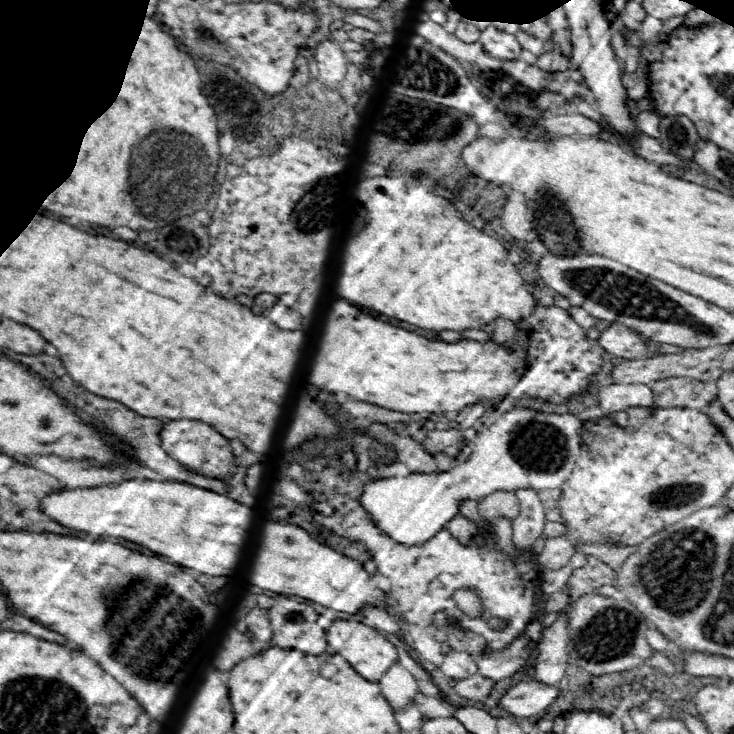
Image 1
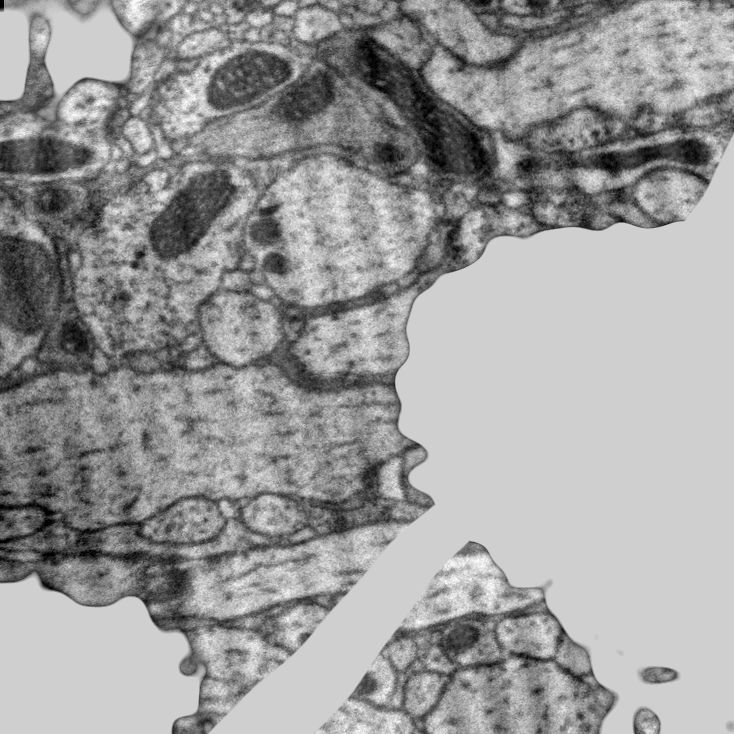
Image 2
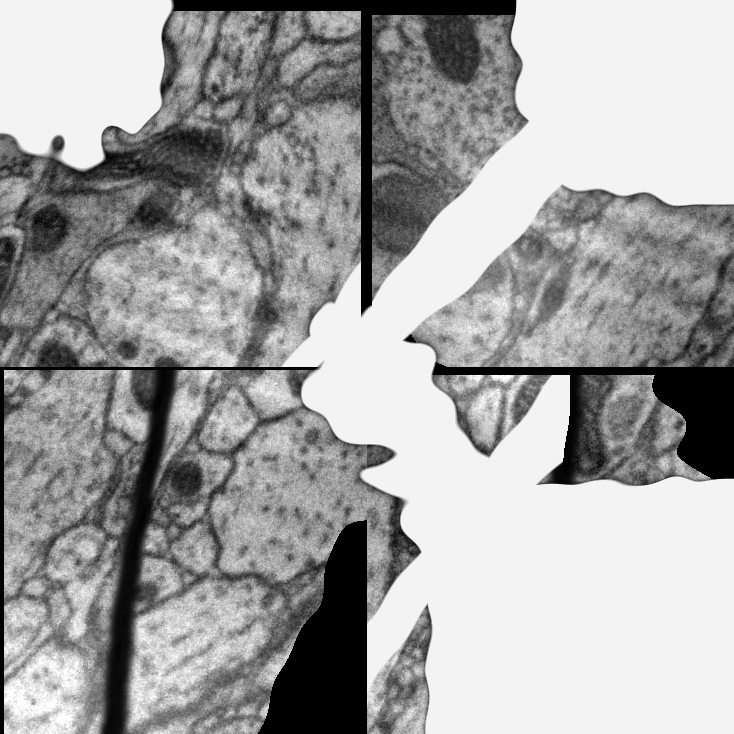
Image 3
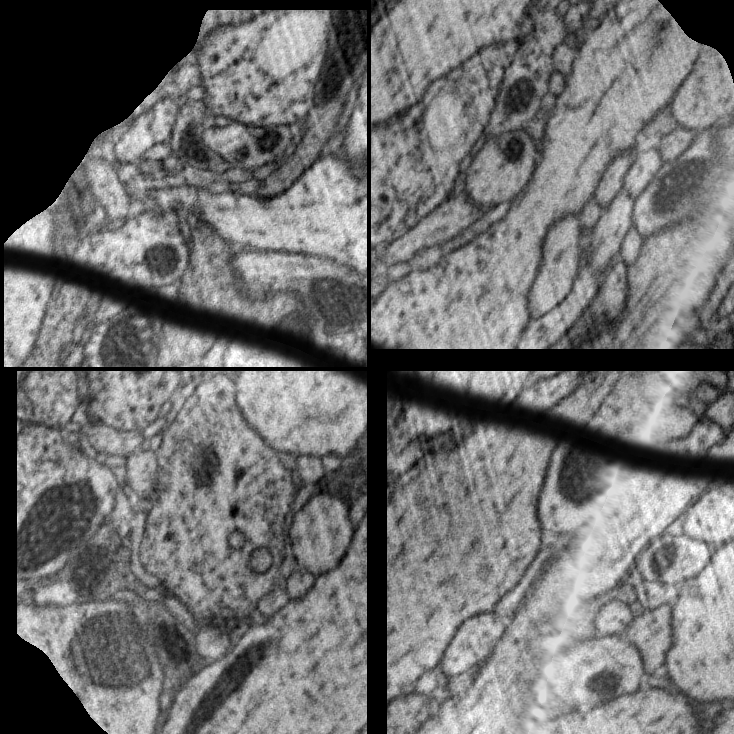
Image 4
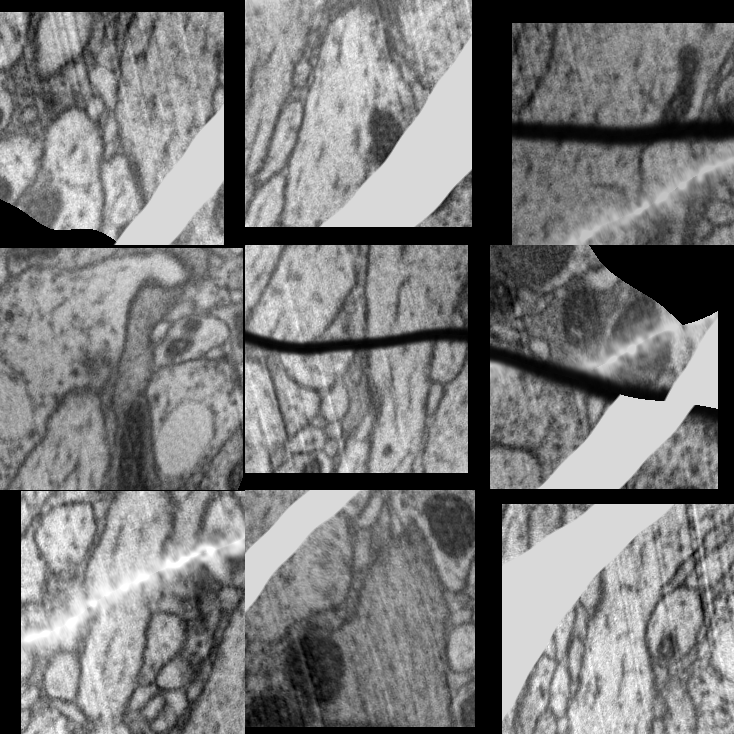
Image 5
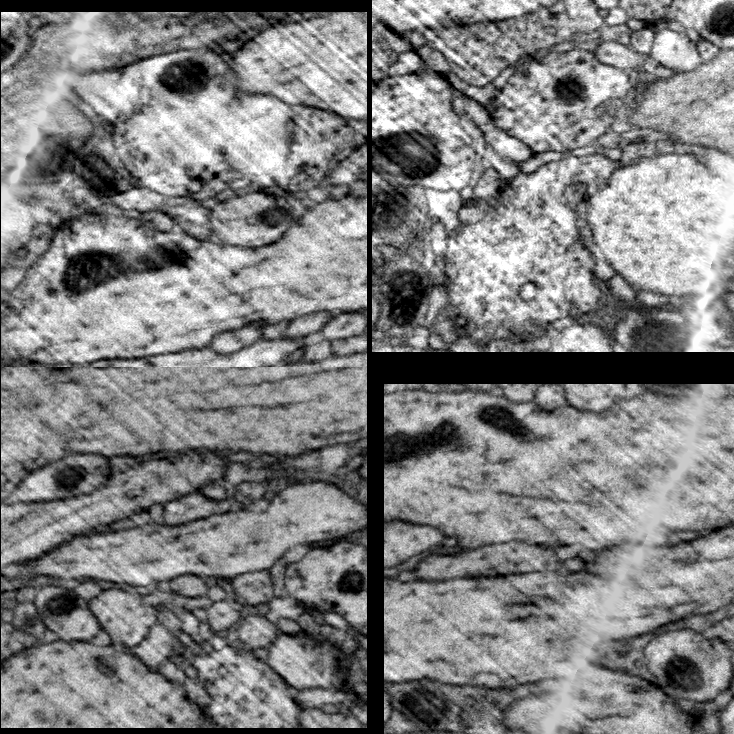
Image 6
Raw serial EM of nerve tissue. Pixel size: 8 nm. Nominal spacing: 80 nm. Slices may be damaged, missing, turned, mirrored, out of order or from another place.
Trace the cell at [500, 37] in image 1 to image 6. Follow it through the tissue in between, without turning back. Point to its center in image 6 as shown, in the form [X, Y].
[676, 50]

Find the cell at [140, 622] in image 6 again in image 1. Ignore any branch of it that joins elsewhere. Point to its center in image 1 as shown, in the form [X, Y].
[367, 652]

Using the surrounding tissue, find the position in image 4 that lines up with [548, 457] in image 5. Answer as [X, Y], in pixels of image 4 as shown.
[223, 401]

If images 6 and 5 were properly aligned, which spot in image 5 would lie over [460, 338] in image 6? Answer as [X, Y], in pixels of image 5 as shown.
[722, 113]

